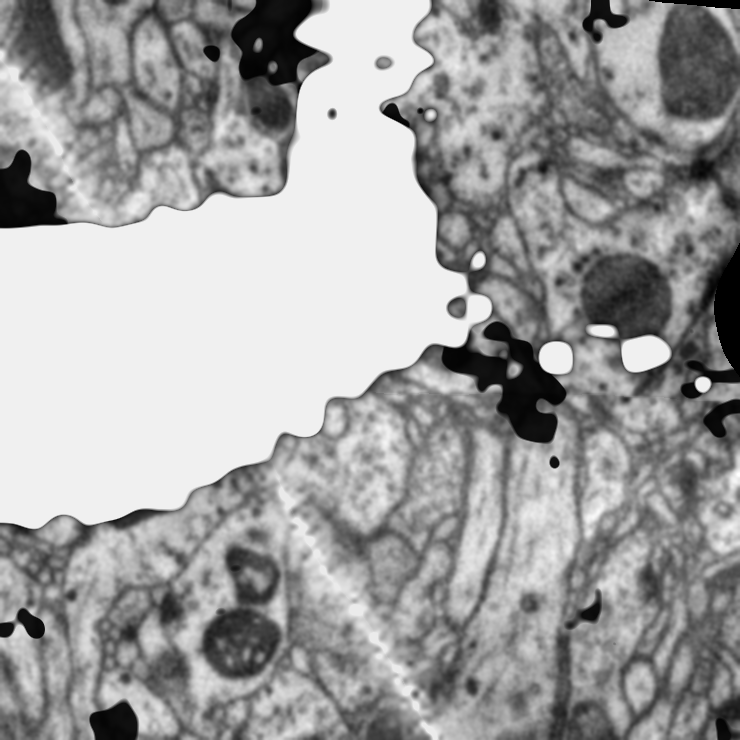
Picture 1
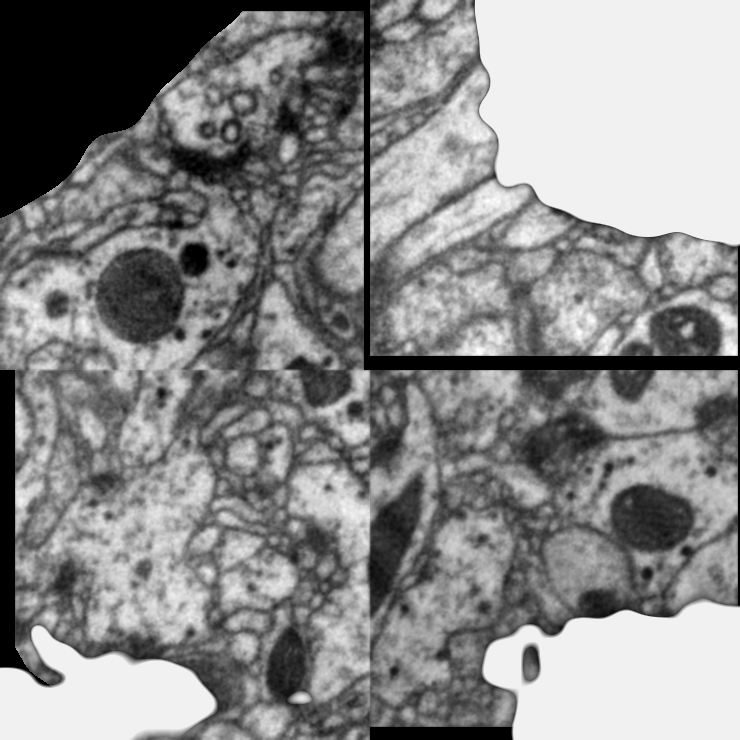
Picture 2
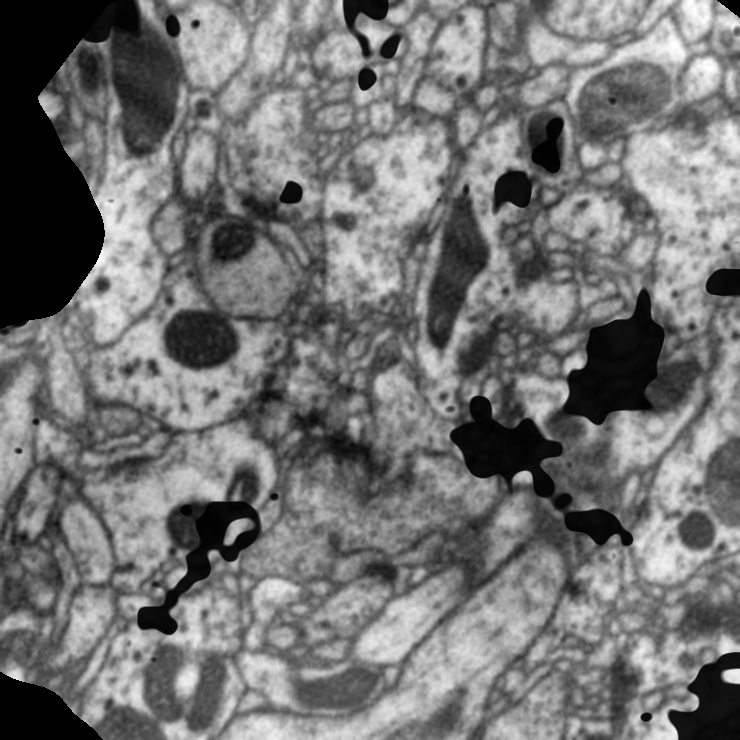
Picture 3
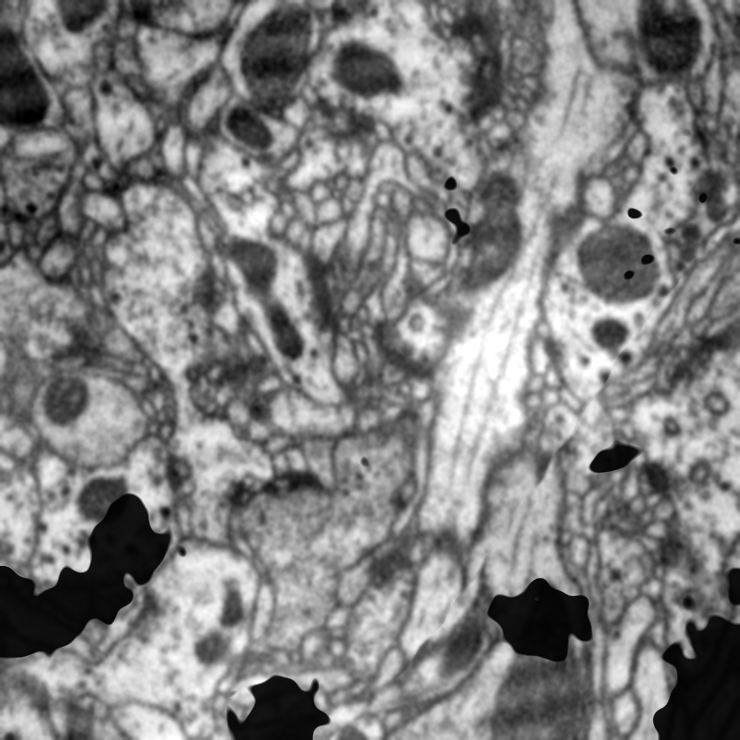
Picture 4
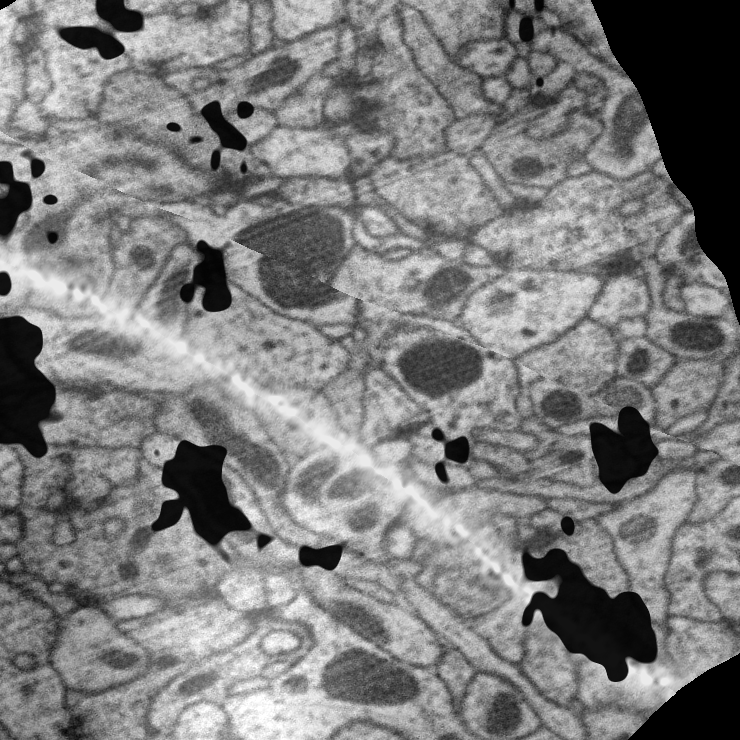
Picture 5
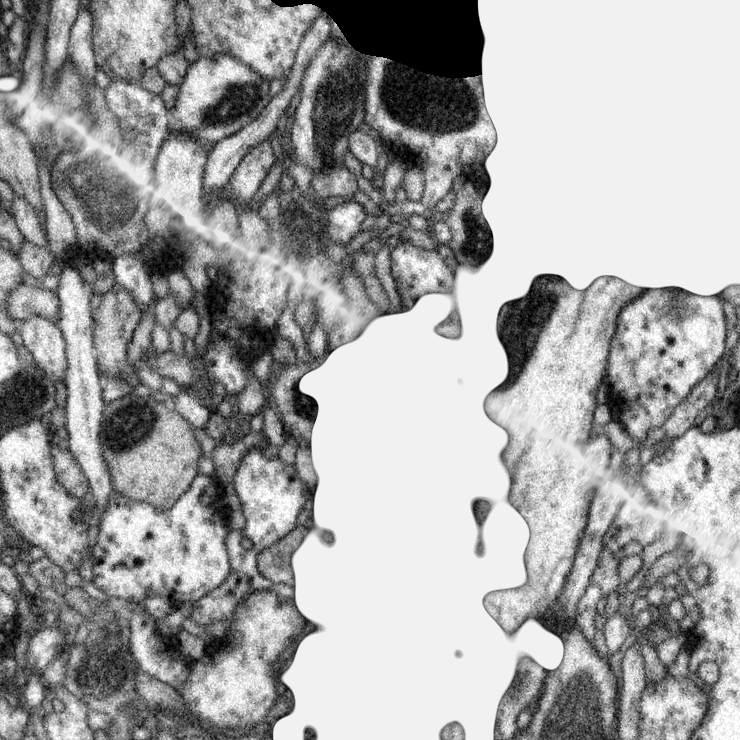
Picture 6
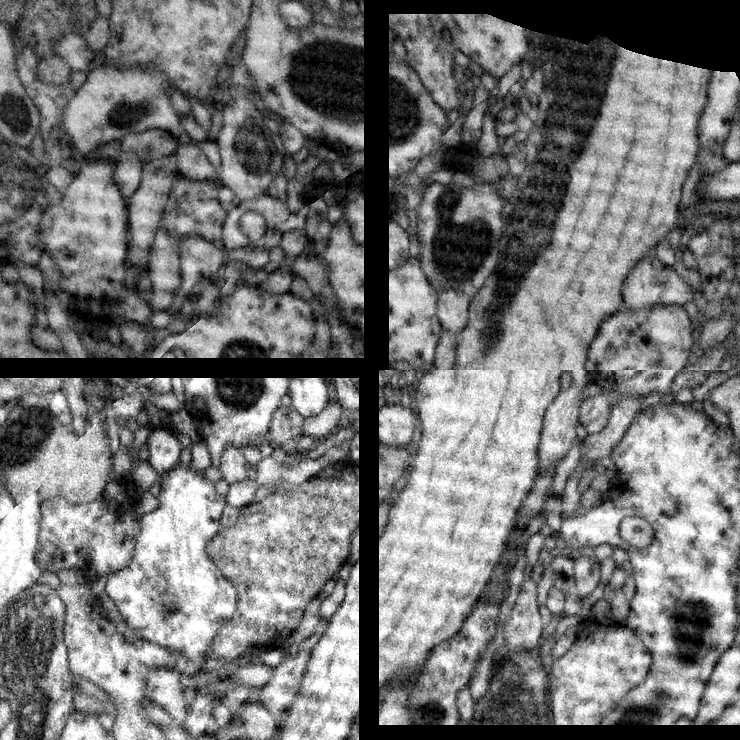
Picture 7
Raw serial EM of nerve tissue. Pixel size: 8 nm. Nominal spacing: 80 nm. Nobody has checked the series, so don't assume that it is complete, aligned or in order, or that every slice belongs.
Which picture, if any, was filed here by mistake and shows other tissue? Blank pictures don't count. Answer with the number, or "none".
5

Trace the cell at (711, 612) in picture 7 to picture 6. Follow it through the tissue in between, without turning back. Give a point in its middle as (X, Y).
(723, 498)

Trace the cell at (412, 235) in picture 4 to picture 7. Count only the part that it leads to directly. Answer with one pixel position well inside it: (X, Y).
(452, 305)

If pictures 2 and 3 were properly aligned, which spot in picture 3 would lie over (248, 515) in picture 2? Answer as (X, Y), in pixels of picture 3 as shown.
(615, 274)

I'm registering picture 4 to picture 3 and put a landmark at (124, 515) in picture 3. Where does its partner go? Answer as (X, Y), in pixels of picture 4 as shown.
(155, 680)

